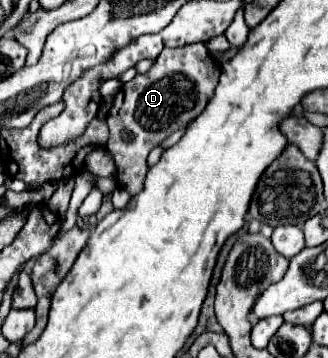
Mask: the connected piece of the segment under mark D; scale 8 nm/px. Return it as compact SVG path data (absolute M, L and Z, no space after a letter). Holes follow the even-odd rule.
M187 44L183 48L165 48L151 70L137 74L131 82L123 84L115 96L115 104L109 110L109 142L107 150L111 152L117 164L117 182L131 196L143 188L147 174L147 154L159 146L169 134L179 128L185 128L193 118L203 112L219 80L219 64L213 62L205 44ZM129 128L133 138L129 144L121 140L121 130Z

